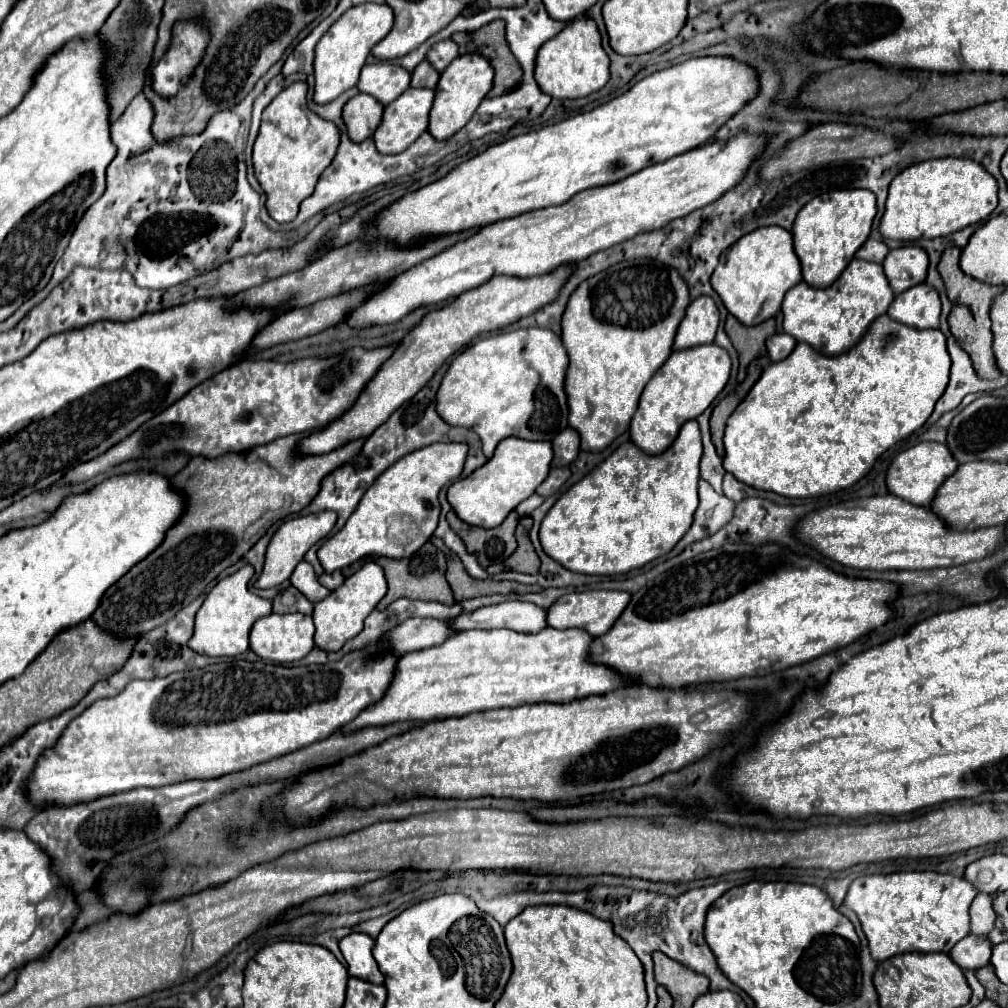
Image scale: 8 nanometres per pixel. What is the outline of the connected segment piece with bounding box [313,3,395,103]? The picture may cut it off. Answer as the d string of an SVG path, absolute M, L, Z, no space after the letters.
M363 3L349 9L329 27L315 47L315 103L331 103L341 93L357 85L365 59L369 57L375 43L393 29L393 23L395 13L389 5Z

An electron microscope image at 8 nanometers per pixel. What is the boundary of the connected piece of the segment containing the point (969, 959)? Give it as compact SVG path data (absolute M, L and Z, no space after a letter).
M967 935L963 937L953 949L951 949L951 959L961 967L961 969L979 969L989 963L991 959L991 943L985 935Z

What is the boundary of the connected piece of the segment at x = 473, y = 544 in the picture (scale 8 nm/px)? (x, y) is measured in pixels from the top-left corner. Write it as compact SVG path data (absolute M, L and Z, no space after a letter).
M455 511L447 513L447 521L449 521L451 529L465 541L467 551L471 555L475 555L483 567L489 567L491 563L505 561L517 549L515 527L517 527L519 517L515 511L511 511L507 515L507 519L495 529L467 525L465 521L461 521L457 517Z

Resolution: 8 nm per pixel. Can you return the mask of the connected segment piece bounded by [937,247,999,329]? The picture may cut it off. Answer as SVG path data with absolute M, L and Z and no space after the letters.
M959 247L945 249L945 253L939 261L939 267L937 267L945 281L947 297L953 305L967 305L973 311L977 325L983 329L989 329L991 327L989 307L991 307L993 299L999 295L999 289L965 275L959 269L959 255L961 255Z

